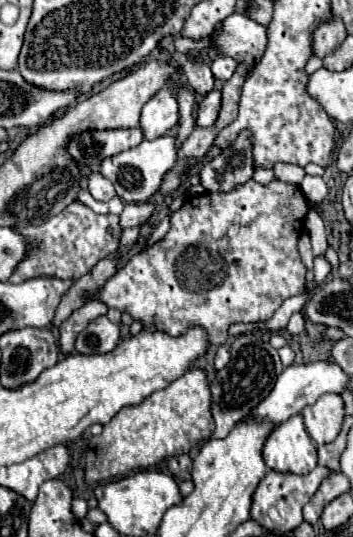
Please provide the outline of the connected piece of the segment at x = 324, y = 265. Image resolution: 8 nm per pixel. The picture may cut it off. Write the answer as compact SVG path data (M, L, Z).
M317 256L317 258L315 258L315 268L313 268L313 272L315 272L315 282L317 282L317 284L323 284L323 280L327 280L327 276L331 274L331 264L327 262L325 256Z

